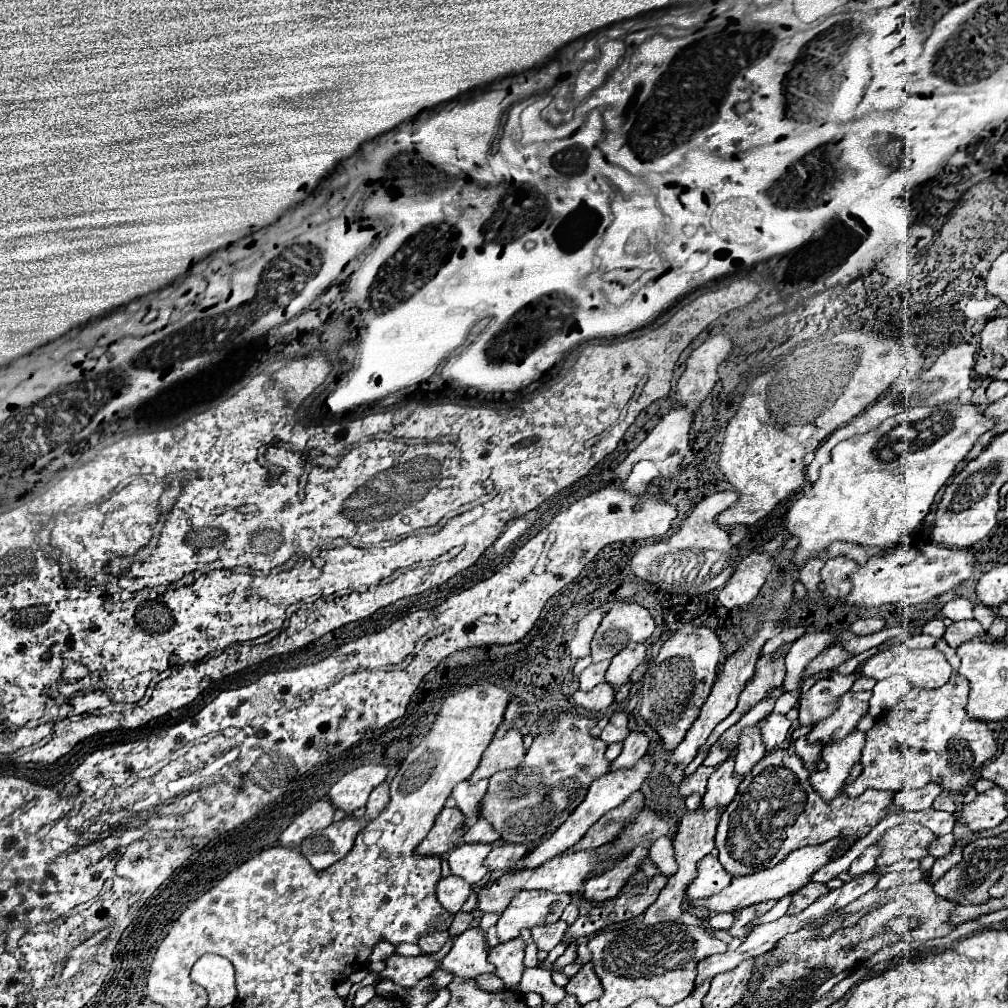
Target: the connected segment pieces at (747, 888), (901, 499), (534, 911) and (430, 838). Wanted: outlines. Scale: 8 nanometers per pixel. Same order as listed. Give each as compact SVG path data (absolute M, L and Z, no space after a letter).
M833 839L833 841L827 841L819 847L801 847L793 853L787 855L787 859L771 869L763 869L759 873L753 873L753 875L743 875L743 877L733 877L731 879L731 885L725 887L721 893L717 895L711 895L707 899L697 899L697 901L691 901L691 907L697 907L697 909L703 909L707 911L709 915L719 915L719 913L733 913L733 911L741 911L749 905L757 905L757 903L763 903L763 901L769 901L769 899L775 899L779 901L781 897L801 889L803 885L807 885L807 881L811 879L811 875L821 869L823 865L827 865L831 861L831 853L833 849L839 845L841 841L839 839Z
M965 393L937 407L907 409L869 433L841 441L831 451L831 461L821 467L819 479L787 511L787 529L791 535L799 537L793 565L801 567L813 557L813 553L823 553L833 541L849 541L879 549L897 545L903 535L915 531L915 527L927 517L937 491L947 483L975 441L993 425L995 419L985 417L983 409L969 399L969 393Z
M521 891L503 911L497 921L497 935L501 941L511 941L525 927L547 925L559 921L563 909L569 905L569 893L551 893L551 891Z
M445 807L437 815L427 837L417 845L415 853L419 853L419 855L443 855L443 853L451 851L455 845L459 845L459 841L467 829L469 827L467 827L465 815L457 807L453 807L453 809Z

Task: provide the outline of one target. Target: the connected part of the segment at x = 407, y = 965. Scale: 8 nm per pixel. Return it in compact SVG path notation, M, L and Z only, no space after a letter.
M449 938L445 946L433 955L417 955L417 957L401 957L401 955L391 955L385 961L385 969L381 971L383 979L389 979L401 987L413 987L417 985L425 975L433 973L437 963L448 954L451 949L453 938Z

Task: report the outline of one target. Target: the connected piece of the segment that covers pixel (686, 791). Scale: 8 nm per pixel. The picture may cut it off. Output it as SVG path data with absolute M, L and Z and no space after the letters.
M701 765L695 773L691 773L691 775L687 775L685 777L685 781L681 783L681 787L679 787L679 795L681 797L687 797L687 795L691 795L691 793L701 793L701 795L705 795L705 791L707 791L707 779L709 779L709 775L715 771L715 767L705 767L705 765Z

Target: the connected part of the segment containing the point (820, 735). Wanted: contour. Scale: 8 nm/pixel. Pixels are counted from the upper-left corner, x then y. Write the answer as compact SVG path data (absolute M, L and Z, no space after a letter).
M847 691L845 695L841 695L837 699L837 709L811 729L811 733L807 735L807 741L809 743L819 743L819 741L835 743L843 739L845 735L849 735L859 723L859 719L867 713L869 699L871 699L871 691L863 691L863 693Z

